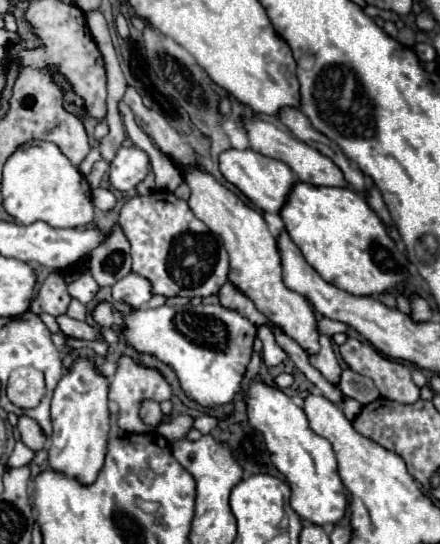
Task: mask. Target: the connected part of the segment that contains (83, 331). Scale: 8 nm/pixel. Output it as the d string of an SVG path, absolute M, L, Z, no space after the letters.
M60 315L58 325L60 325L62 333L68 337L76 337L76 339L84 339L84 341L104 341L102 333L96 327L82 323L82 321L76 321L68 315Z

